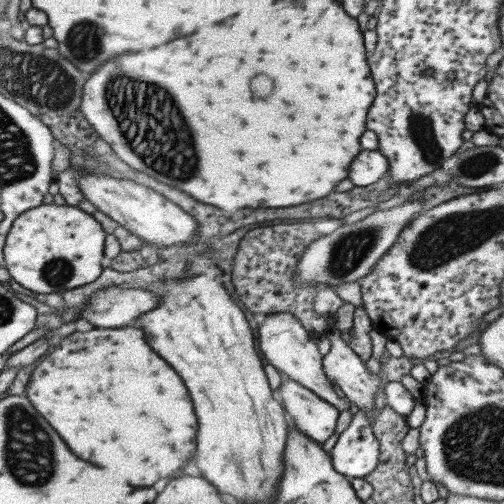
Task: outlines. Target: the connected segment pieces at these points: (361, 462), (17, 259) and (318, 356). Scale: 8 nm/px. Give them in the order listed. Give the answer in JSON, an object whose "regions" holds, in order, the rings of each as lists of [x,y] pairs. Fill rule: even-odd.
{"regions":[[[[360,414],[352,417],[352,422],[338,438],[333,440],[329,453],[334,470],[343,474],[349,480],[364,479],[378,465],[380,458],[380,443],[373,434],[372,426]]],[[[41,204],[18,215],[3,248],[11,278],[38,294],[63,293],[94,282],[105,262],[106,233],[101,224],[80,207]]],[[[276,312],[276,314],[266,315],[264,322],[260,324],[258,329],[260,352],[281,375],[308,388],[319,398],[338,409],[338,412],[348,410],[350,409],[350,402],[343,400],[336,394],[333,383],[326,377],[322,360],[323,355],[318,351],[314,337],[302,326],[302,322],[298,318],[294,318],[290,312]]]]}

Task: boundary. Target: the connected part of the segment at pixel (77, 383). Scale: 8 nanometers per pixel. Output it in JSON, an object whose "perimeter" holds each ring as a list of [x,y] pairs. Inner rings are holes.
{"perimeter":[[[94,327],[63,338],[58,341],[60,348],[55,347],[30,376],[24,395],[34,409],[52,424],[78,458],[100,468],[122,470],[132,486],[152,486],[160,478],[180,472],[196,448],[194,406],[182,378],[150,348],[142,329]]]}

